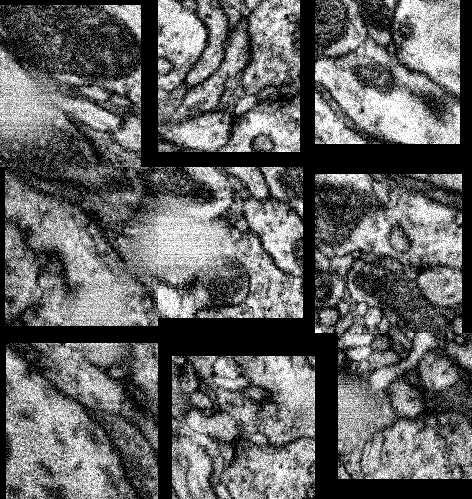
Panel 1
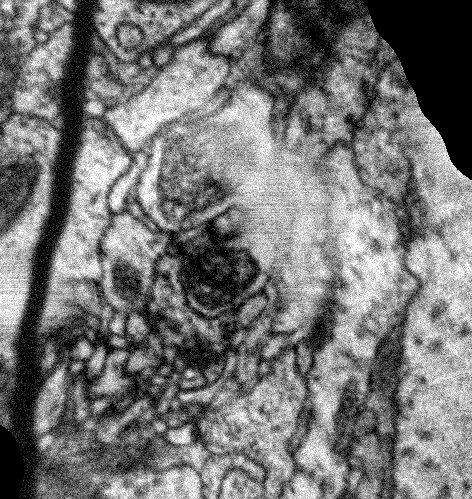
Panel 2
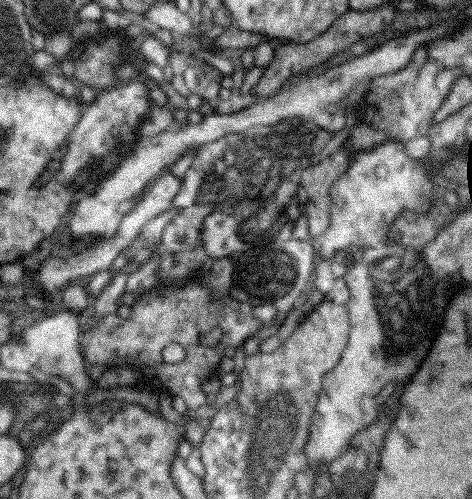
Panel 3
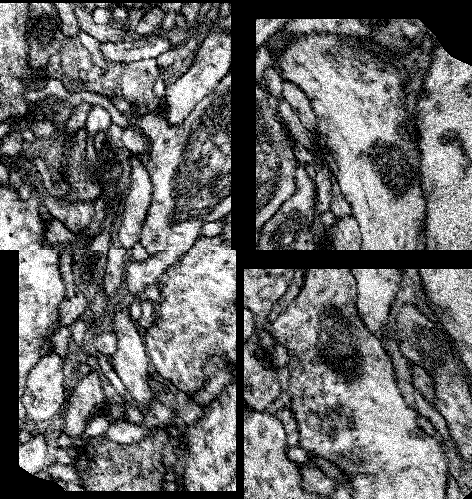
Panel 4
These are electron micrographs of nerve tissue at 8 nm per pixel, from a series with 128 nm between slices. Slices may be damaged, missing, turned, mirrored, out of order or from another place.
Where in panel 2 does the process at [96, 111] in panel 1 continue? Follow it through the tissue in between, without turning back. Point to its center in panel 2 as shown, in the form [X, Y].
[249, 24]

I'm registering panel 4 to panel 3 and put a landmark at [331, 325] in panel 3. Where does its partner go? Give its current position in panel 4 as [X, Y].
[354, 231]

